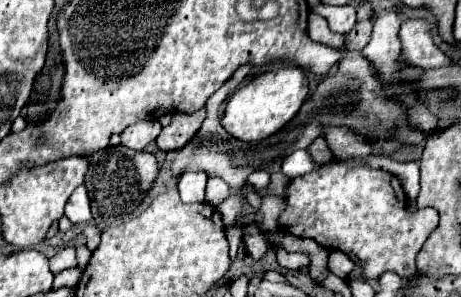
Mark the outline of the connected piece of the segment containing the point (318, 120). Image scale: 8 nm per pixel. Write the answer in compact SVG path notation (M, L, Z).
M350 51L346 53L346 57L338 63L338 71L334 75L328 75L324 81L318 83L316 91L304 101L304 105L300 107L298 115L286 123L286 127L282 127L278 133L274 133L270 139L258 141L258 143L242 143L236 141L234 137L230 137L222 125L218 123L218 107L220 103L228 98L228 95L242 83L242 79L246 75L252 73L250 65L242 65L206 103L208 109L208 117L202 125L202 129L198 131L198 135L178 151L174 163L172 163L172 173L180 175L188 169L202 169L208 175L218 175L222 177L228 185L230 185L230 197L218 205L218 211L222 215L222 223L228 229L230 225L234 225L238 213L244 207L244 197L240 197L240 189L246 185L246 177L258 169L268 171L268 173L276 173L280 171L282 159L288 157L292 151L296 149L306 149L316 137L320 137L324 133L326 127L350 127L354 131L358 131L360 135L366 137L394 137L396 141L404 143L404 145L420 145L424 141L424 137L418 131L412 131L406 123L406 113L404 107L398 105L394 99L386 99L380 91L380 83L378 79L374 79L374 73L370 69L370 61L364 57L362 51Z

